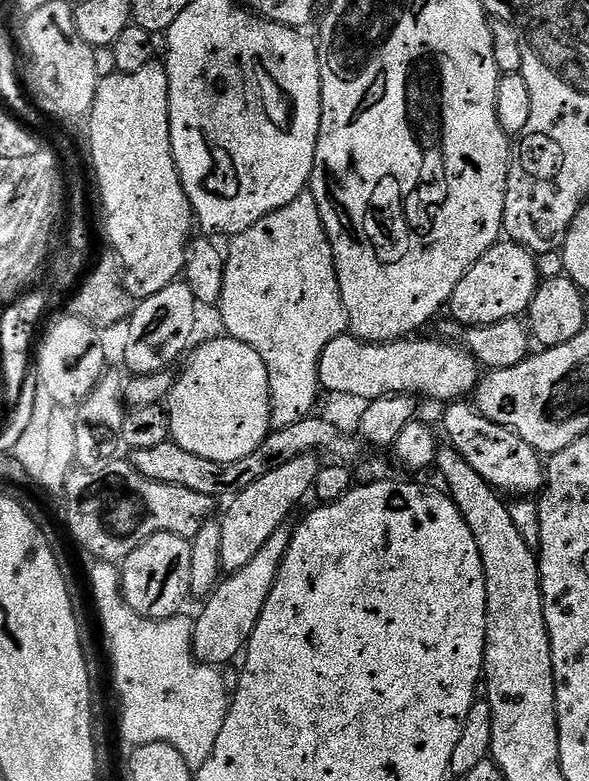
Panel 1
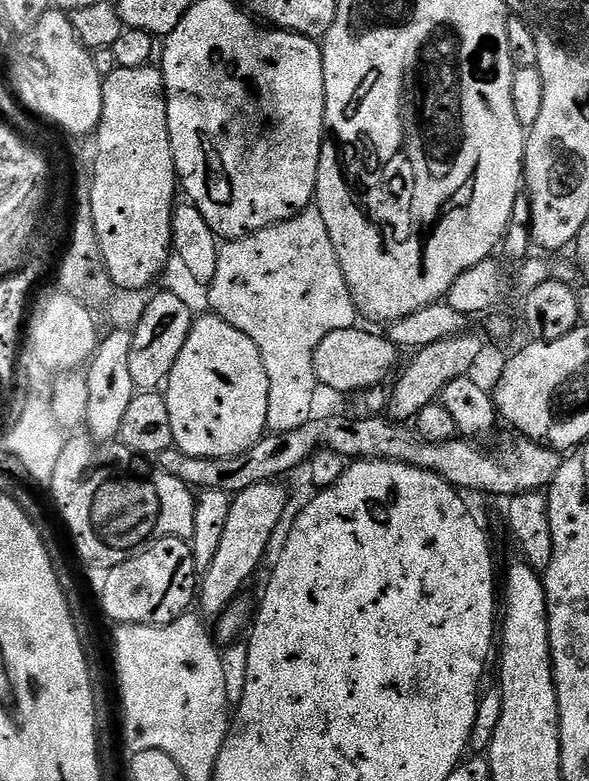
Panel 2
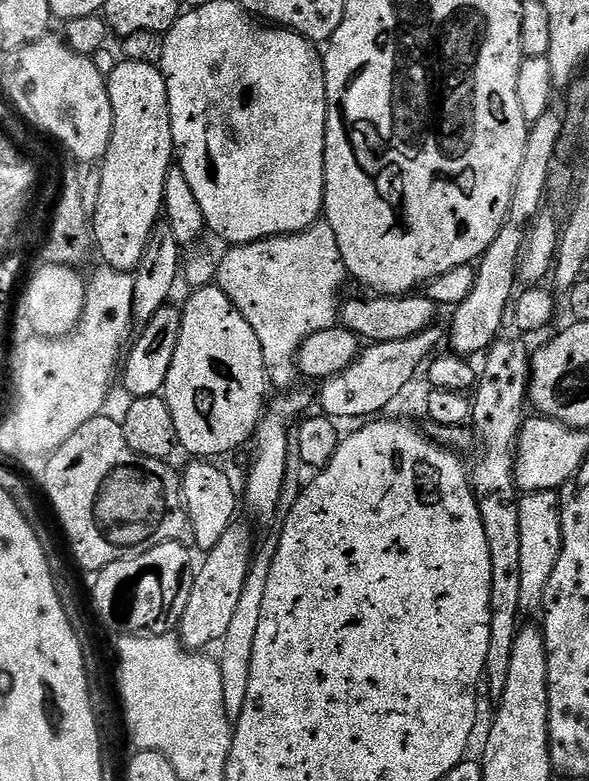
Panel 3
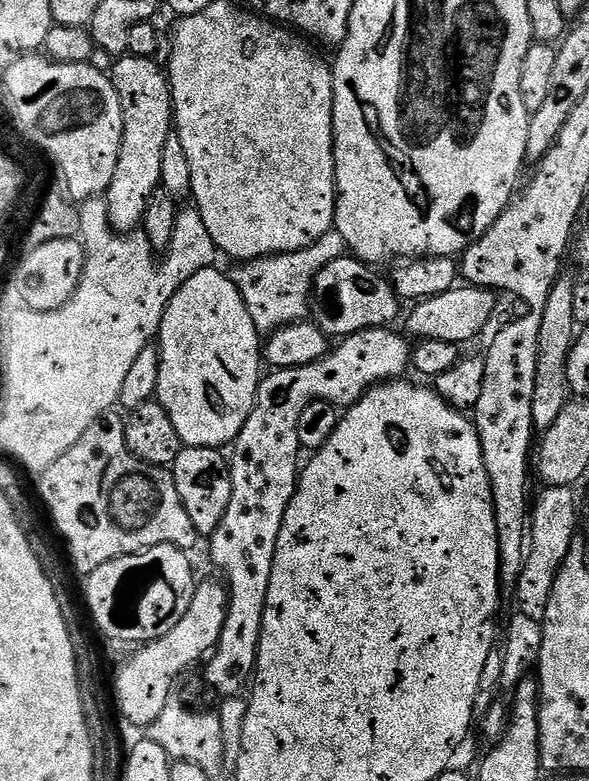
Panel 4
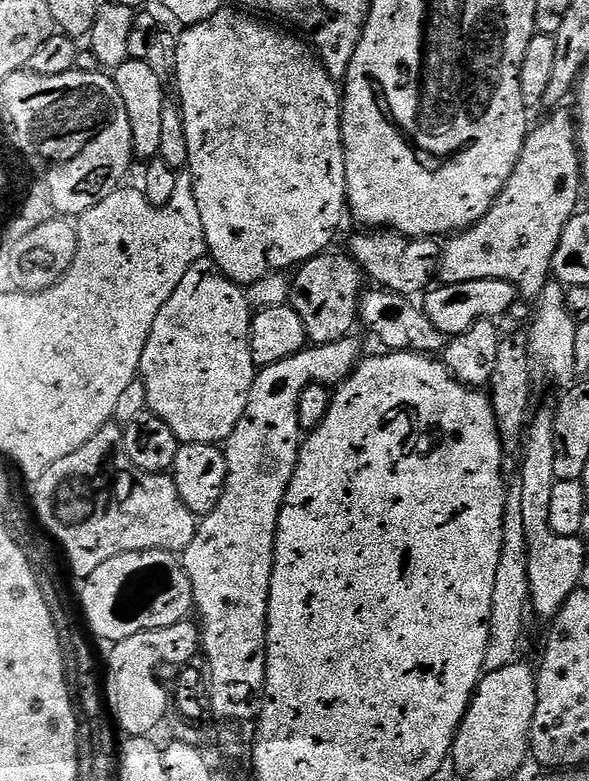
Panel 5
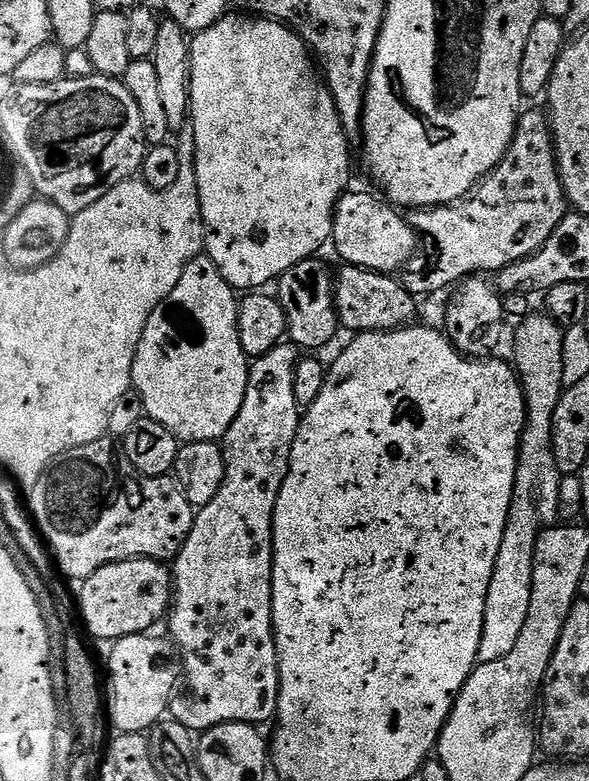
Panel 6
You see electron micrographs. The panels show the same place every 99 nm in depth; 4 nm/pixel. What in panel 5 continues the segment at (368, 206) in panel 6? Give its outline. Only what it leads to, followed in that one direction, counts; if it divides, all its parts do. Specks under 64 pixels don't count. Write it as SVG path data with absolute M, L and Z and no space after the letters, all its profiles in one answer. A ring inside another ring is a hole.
M360 230L352 240L350 255L365 277L374 280L373 283L412 298L423 293L437 279L441 251L441 245L432 238L402 236L395 230Z

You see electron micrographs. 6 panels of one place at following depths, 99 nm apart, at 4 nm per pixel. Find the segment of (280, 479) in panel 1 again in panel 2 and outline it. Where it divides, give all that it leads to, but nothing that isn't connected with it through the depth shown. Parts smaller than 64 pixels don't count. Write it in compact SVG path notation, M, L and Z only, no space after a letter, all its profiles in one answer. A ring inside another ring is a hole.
M269 482L250 486L250 490L242 490L232 496L230 515L227 518L226 526L222 533L222 542L218 545L218 550L214 554L214 562L203 569L202 579L198 584L198 608L205 617L220 617L224 611L232 604L232 601L241 595L244 583L255 574L260 568L260 563L266 560L266 545L270 543L270 534L274 534L274 529L278 527L278 522L282 522L282 514L289 511L288 492L283 488L283 483Z

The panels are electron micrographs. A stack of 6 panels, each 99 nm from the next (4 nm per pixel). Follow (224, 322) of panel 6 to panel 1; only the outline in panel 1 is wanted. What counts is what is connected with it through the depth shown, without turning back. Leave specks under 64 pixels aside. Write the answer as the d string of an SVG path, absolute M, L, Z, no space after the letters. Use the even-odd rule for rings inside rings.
M227 334L206 341L195 351L187 357L188 365L180 377L175 377L172 392L166 399L171 443L182 446L182 450L190 450L190 454L198 454L198 458L210 458L210 462L238 462L238 458L246 458L246 454L254 454L254 450L258 450L269 432L273 431L274 409L266 362L262 362L262 358L258 358L256 351L246 346L246 342L238 342Z

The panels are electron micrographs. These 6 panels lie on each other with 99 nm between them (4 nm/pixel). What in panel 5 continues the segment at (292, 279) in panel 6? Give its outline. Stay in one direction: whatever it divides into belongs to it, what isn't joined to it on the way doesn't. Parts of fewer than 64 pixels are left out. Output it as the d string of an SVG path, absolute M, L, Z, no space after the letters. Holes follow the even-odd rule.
M329 250L320 253L320 255L310 258L305 264L299 265L295 269L296 277L290 280L288 289L287 303L291 304L292 309L298 314L298 318L302 318L302 326L306 326L306 334L308 340L313 345L335 344L337 340L343 340L349 335L348 332L352 327L357 327L358 313L360 310L360 298L362 295L362 287L360 283L366 280L363 272L360 271L356 261L351 255L344 256L337 250Z

